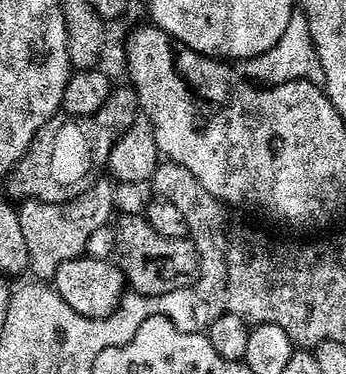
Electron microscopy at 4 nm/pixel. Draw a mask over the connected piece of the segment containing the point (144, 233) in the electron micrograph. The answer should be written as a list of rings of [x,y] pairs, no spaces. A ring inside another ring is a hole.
[[[125,214],[119,219],[120,223],[115,223],[116,232],[116,253],[114,261],[124,273],[124,281],[137,294],[165,294],[175,290],[183,290],[191,287],[195,283],[196,276],[200,272],[200,261],[198,252],[194,248],[192,239],[185,236],[183,238],[167,238],[154,232],[150,228],[148,221],[140,214]]]

